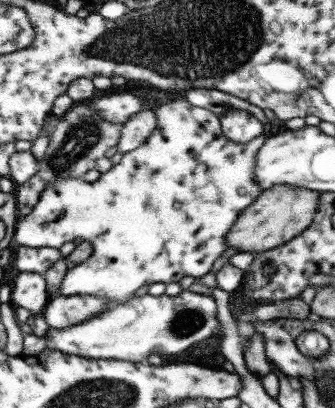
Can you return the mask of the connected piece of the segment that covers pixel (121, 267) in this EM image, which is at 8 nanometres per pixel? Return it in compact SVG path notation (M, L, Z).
M187 99L166 103L156 111L160 128L153 131L143 146L126 153L122 161L101 174L98 181L68 178L54 182L36 209L19 220L16 241L22 246L63 248L63 244L77 238L93 243L96 251L80 266L73 265L59 296L94 294L120 304L131 301L137 290L155 282L171 285L187 276L207 276L219 256L231 247L228 234L240 216L263 194L264 188L256 181L256 170L258 154L267 136L247 144L233 142L225 134L221 115L195 106Z

